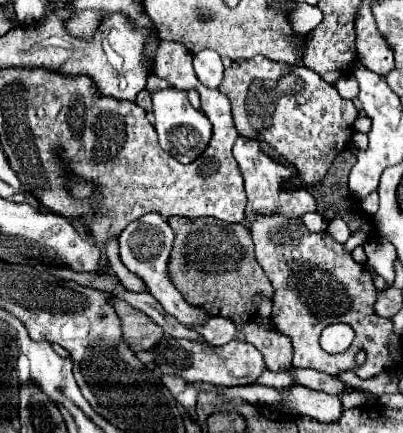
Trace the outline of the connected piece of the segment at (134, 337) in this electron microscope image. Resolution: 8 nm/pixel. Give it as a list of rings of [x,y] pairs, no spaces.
[[[109,297],[115,307],[115,313],[123,327],[123,341],[127,341],[131,351],[151,349],[163,337],[163,329],[155,325],[143,311],[133,309],[119,297]]]

